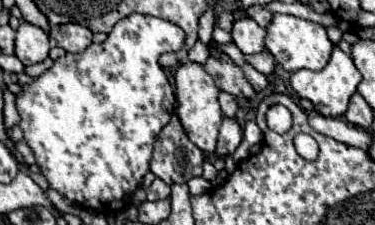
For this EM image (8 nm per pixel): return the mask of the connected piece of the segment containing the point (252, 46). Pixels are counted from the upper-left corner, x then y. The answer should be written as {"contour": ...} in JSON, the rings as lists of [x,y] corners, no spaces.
{"contour":[[[239,17],[231,29],[233,43],[241,53],[253,55],[265,49],[265,29],[259,27],[251,17]]]}

